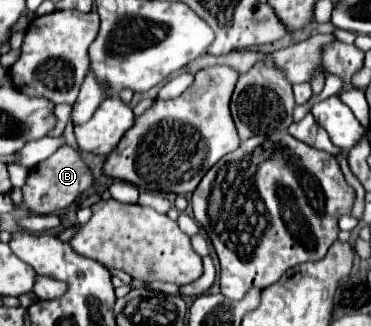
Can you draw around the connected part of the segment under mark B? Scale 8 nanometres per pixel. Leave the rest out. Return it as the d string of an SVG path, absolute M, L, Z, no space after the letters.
M65 145L29 171L29 177L23 185L23 205L17 205L17 209L25 209L29 213L39 215L51 215L55 211L67 209L83 191L91 189L95 183L97 179L93 177L91 167L83 161L81 151Z

